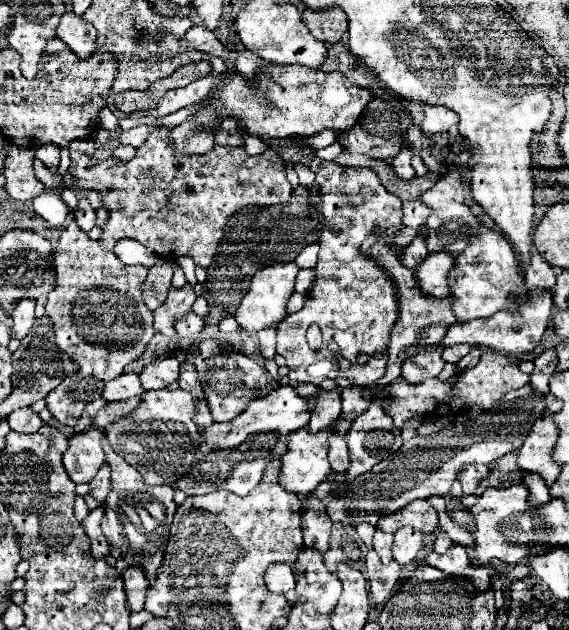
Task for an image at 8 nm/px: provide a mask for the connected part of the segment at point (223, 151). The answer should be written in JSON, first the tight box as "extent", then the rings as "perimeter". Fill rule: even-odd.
{"extent":[76,118,292,268],"perimeter":[[[226,118],[222,122],[220,130],[216,132],[216,146],[210,154],[176,154],[176,148],[170,140],[170,130],[160,128],[148,136],[148,140],[136,150],[136,156],[130,162],[108,158],[98,166],[80,172],[76,186],[100,190],[104,196],[104,208],[110,210],[110,218],[102,226],[104,234],[100,244],[104,248],[112,248],[120,238],[132,238],[162,258],[190,256],[194,258],[196,266],[204,268],[214,262],[218,244],[224,238],[224,226],[232,214],[242,208],[284,204],[288,202],[292,192],[292,184],[286,178],[280,152],[276,148],[268,148],[258,156],[248,156],[244,148],[244,138],[234,118]]]}

